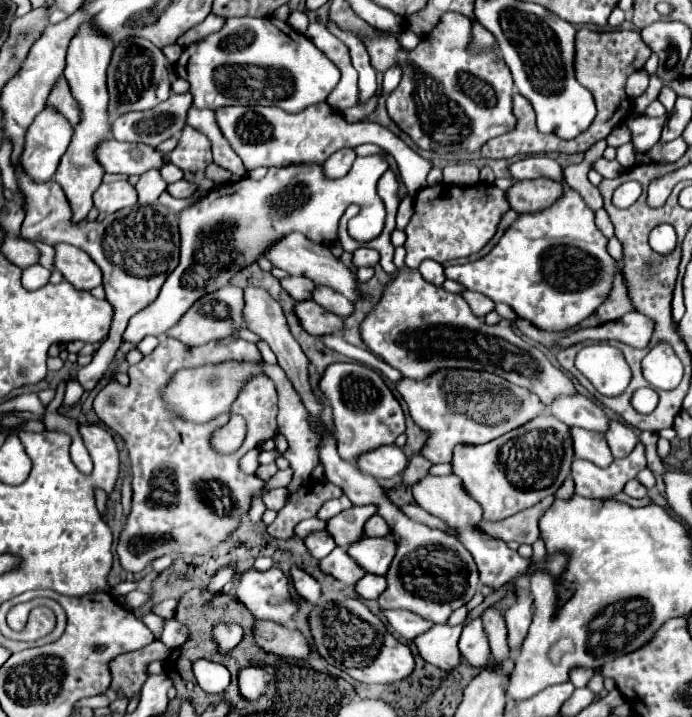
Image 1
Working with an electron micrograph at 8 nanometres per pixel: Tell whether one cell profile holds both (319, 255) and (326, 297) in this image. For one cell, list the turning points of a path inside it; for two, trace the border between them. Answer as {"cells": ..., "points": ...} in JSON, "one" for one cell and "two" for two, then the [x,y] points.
{"cells":"two","points":[[315,285],[332,287],[353,302]]}

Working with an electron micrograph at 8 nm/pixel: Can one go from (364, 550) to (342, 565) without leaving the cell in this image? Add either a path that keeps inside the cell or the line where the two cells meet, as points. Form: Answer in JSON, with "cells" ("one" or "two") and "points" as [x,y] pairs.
{"cells":"two","points":[[345,547],[348,556],[352,558],[352,560],[356,562],[358,566],[361,566],[365,571],[367,571],[367,573]]}

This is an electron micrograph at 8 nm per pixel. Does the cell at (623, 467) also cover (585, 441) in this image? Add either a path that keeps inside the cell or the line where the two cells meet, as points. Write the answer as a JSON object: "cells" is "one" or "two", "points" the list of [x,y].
{"cells":"two","points":[[575,459],[589,460],[590,462],[596,464],[596,466],[602,468],[608,468],[608,466],[611,466],[612,462],[615,459]]}

